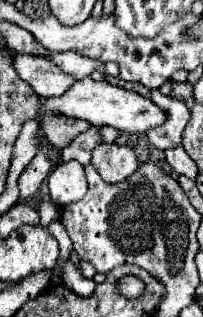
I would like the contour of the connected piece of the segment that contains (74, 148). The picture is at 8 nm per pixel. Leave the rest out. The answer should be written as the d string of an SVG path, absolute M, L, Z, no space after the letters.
M92 127L92 129L88 129L86 133L78 135L70 145L66 145L66 147L62 149L62 161L72 161L72 159L76 159L76 161L80 161L82 165L86 165L86 163L90 163L90 153L92 153L92 149L94 149L98 143L100 143L100 137L98 137L98 133L96 133L96 127Z

